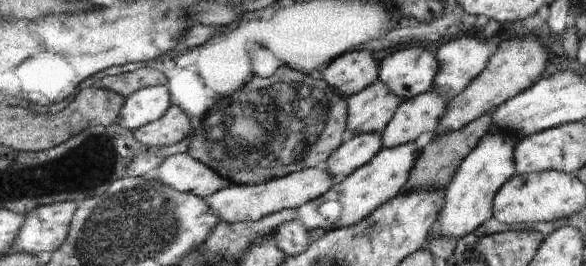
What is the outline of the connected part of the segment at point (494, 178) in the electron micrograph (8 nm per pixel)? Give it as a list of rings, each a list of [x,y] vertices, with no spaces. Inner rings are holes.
[[[489,132],[457,167],[445,187],[445,200],[430,236],[460,239],[493,217],[493,201],[498,190],[515,176],[513,151],[518,137],[506,132]]]

